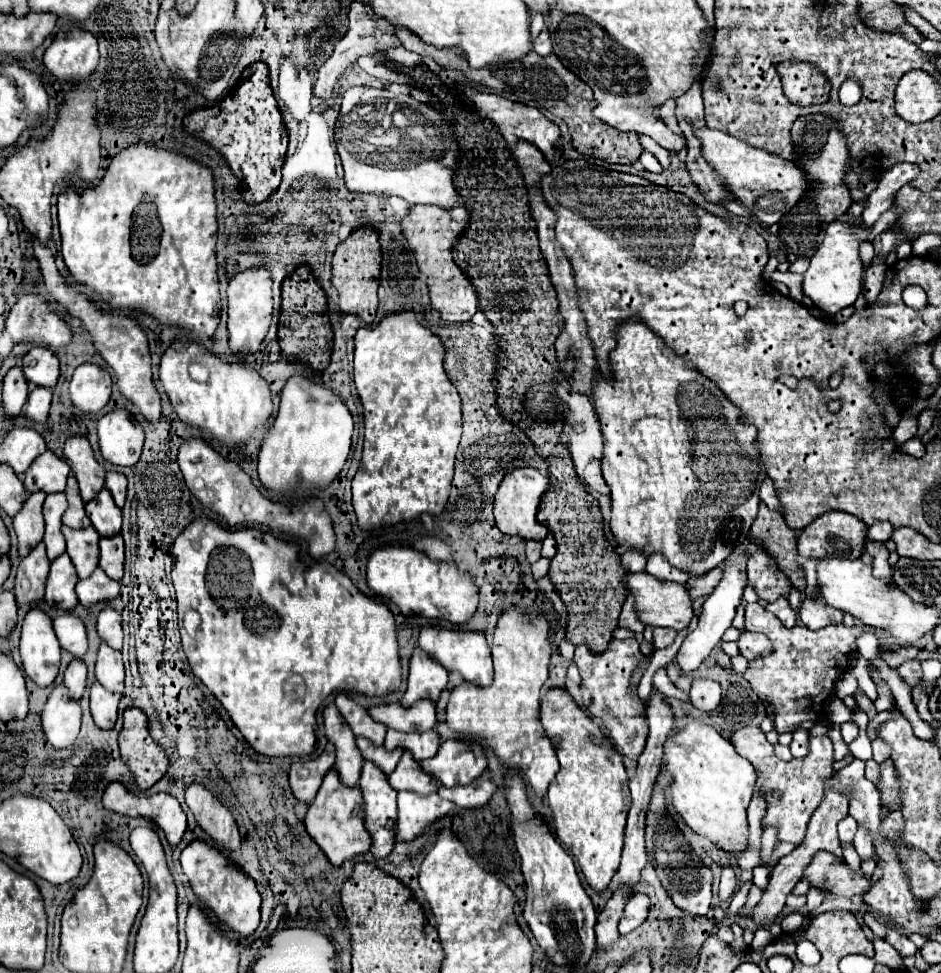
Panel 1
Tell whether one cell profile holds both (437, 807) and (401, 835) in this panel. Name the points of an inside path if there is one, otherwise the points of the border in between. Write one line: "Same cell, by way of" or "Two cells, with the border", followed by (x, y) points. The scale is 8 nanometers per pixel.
Same cell, by way of (414, 814)

